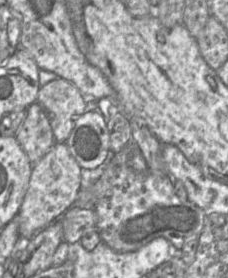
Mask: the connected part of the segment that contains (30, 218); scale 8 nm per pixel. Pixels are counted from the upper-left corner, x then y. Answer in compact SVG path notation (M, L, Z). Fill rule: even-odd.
M56 142L32 167L27 191L18 212L20 239L31 239L60 218L74 203L81 186L82 168L70 154L67 145Z

